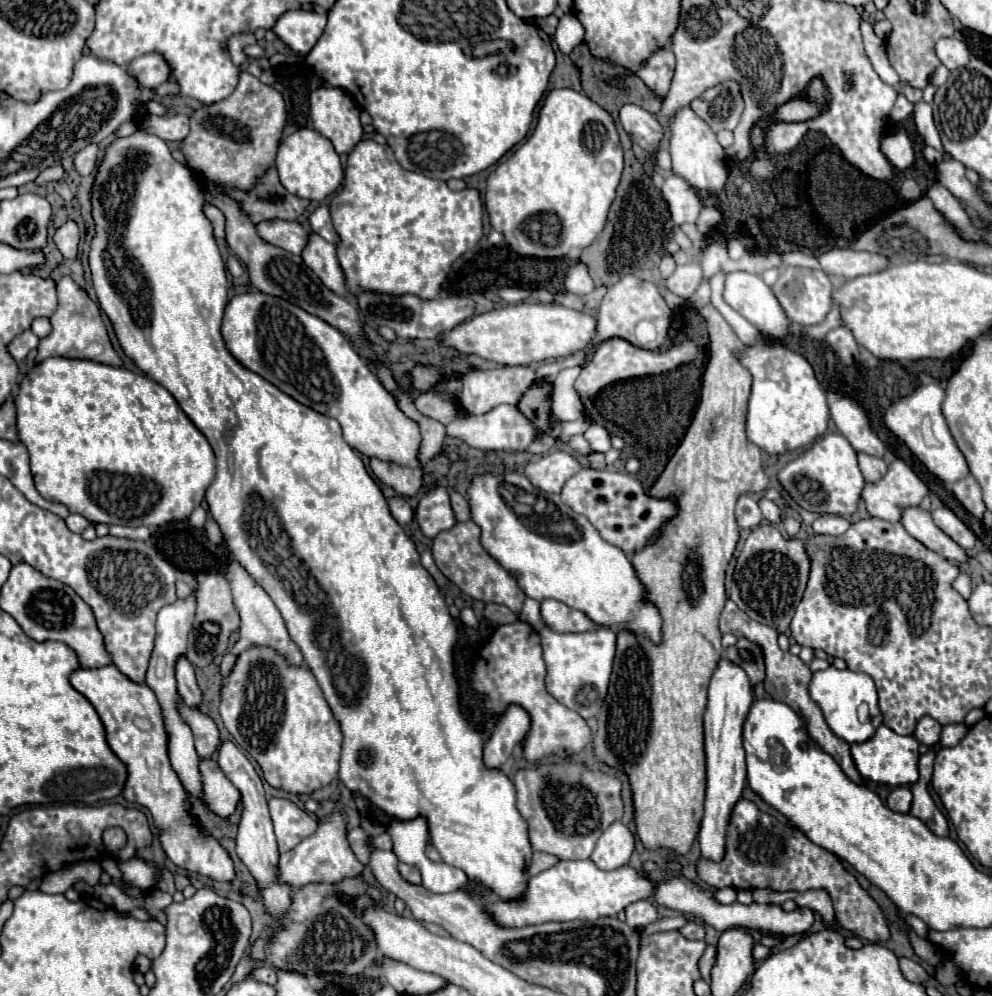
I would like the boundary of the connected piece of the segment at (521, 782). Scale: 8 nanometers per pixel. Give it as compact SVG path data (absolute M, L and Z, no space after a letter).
M544 761L536 765L534 769L520 769L514 777L516 783L516 807L524 821L528 823L528 839L532 845L532 851L544 851L550 855L556 855L562 861L584 861L590 859L598 837L602 835L602 829L608 829L614 821L622 817L622 797L620 797L620 781L614 777L608 777L604 773L588 771L586 767L578 767L574 763L552 763Z

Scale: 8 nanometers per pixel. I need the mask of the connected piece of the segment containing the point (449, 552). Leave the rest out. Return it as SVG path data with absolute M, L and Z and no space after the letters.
M474 521L458 523L452 527L452 531L442 531L432 545L432 555L436 561L436 567L444 573L446 579L450 579L460 591L470 595L472 599L484 601L484 603L502 603L508 609L512 609L518 617L524 605L524 591L518 587L516 579L504 571L504 567L488 555L488 551L482 547L480 541L480 527Z

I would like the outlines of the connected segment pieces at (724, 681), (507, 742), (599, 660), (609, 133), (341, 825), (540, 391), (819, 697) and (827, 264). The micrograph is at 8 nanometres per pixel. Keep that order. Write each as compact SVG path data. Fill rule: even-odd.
M722 657L714 669L708 689L708 707L704 715L704 739L706 739L706 803L704 803L704 819L698 831L698 845L702 859L720 863L726 855L726 831L730 825L730 815L734 805L742 797L744 781L746 781L746 761L742 747L742 723L748 707L752 705L752 689L746 671Z
M522 707L508 709L510 711L498 719L492 737L484 745L484 765L488 769L500 769L530 729L530 715Z
M542 627L542 651L546 661L546 687L548 693L568 709L580 713L584 719L594 717L606 697L608 681L612 673L612 661L616 651L616 633L610 629L596 629L584 633L556 633L550 627Z
M552 89L548 93L548 97L544 99L544 105L540 109L538 125L536 125L534 133L526 139L526 143L522 143L514 151L514 155L510 159L506 159L504 163L500 163L490 173L490 177L486 181L484 205L486 205L488 217L490 217L490 225L492 225L494 231L498 231L498 233L504 235L504 241L510 245L510 249L514 249L518 255L524 255L524 257L546 257L546 259L552 259L552 257L564 257L568 249L584 249L584 247L592 245L598 239L598 235L602 233L602 229L604 229L604 223L606 223L608 211L610 211L612 199L616 195L616 187L618 187L620 177L622 177L622 169L624 169L622 147L620 147L620 139L618 139L616 127L612 123L612 117L602 107L598 107L594 101L590 101L584 93L576 93L572 89Z
M334 811L330 817L326 817L318 825L314 835L300 841L294 849L282 853L280 855L280 881L298 889L298 887L304 887L316 881L340 883L344 879L360 877L364 873L364 865L352 853L352 847L348 843L346 825L348 825L348 817L342 811Z
M536 381L518 401L520 413L534 425L538 435L544 435L552 425L552 391L552 383Z
M830 665L826 671L816 671L810 683L810 695L820 705L832 733L848 743L868 741L882 723L882 711L878 707L878 691L874 681L864 673L850 669L836 669Z
M830 249L818 255L818 263L822 271L832 279L854 279L872 271L880 271L890 261L884 255L852 251L852 249Z

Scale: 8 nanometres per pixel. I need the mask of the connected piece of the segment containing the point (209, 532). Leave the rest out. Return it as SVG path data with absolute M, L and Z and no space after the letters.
M210 517L205 524L205 533L211 542L217 545L223 545L224 537L222 537L222 533L220 533L220 528Z

